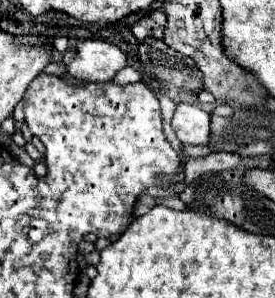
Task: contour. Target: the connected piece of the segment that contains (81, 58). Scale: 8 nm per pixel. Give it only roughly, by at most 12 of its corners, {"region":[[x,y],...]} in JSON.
{"region":[[70,39],[64,63],[82,81],[112,81],[128,65],[108,41]]}

